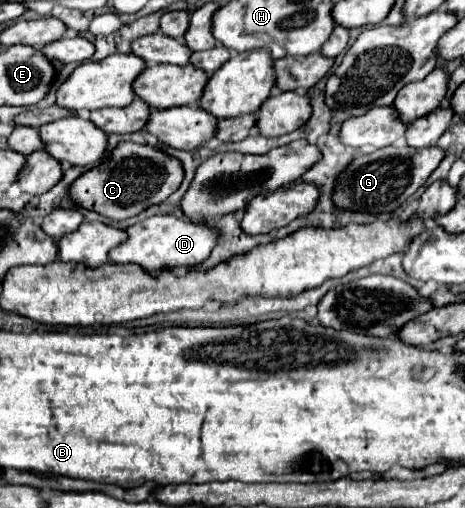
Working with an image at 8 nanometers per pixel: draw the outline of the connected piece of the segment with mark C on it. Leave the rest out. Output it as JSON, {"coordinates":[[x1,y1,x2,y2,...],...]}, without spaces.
{"coordinates":[[121,142,103,164,91,168,79,176,71,188,69,198,87,210,95,210,111,220,127,220,137,216,141,210,147,210,153,204,165,202,183,182,185,170,181,162,161,148,151,148,147,144]]}

